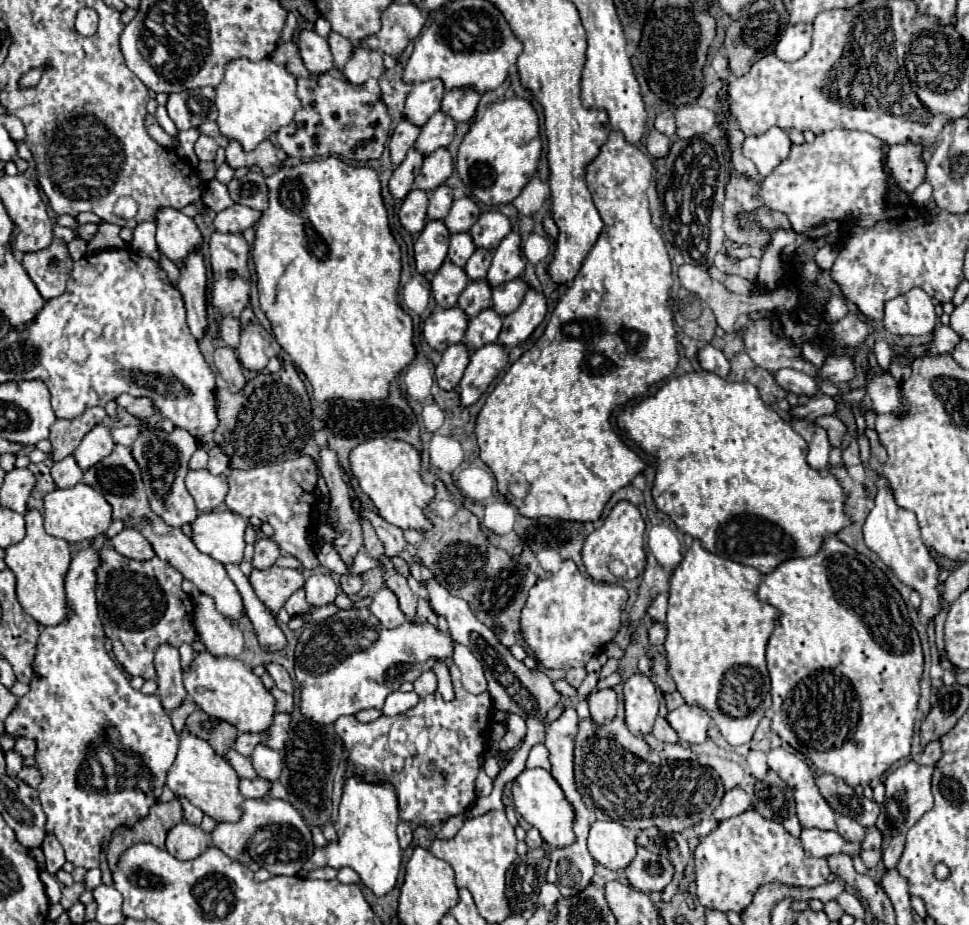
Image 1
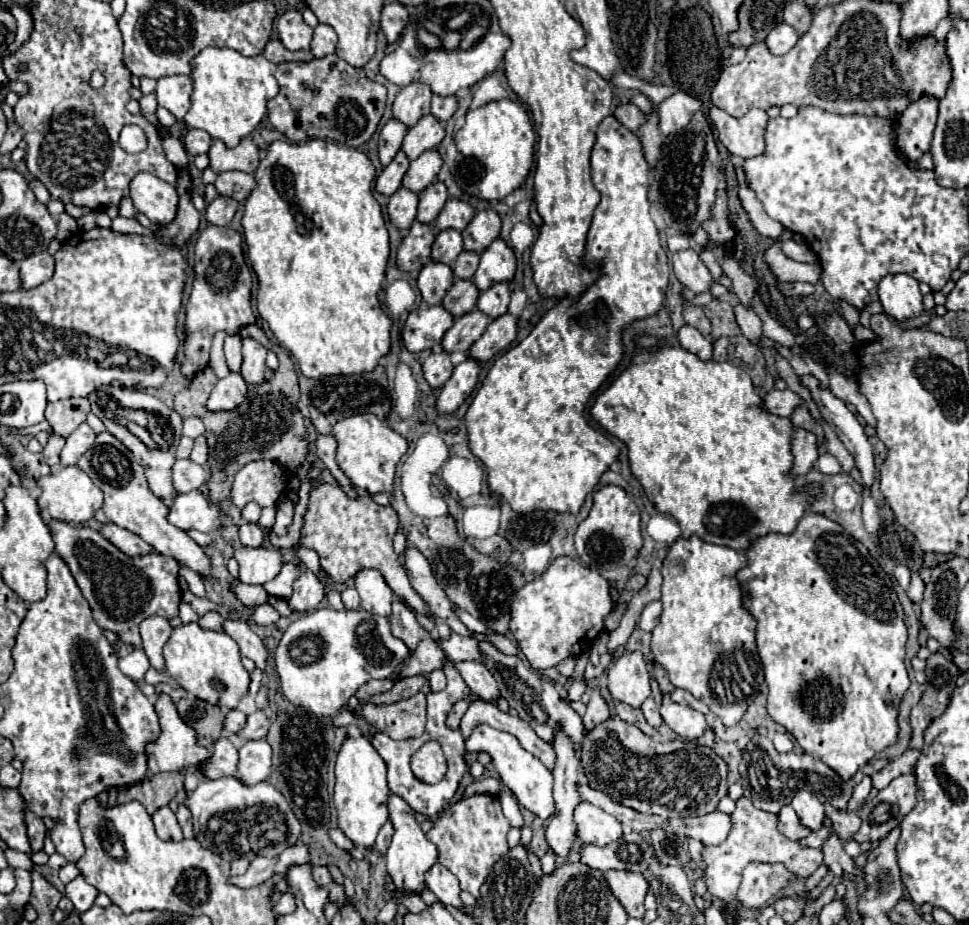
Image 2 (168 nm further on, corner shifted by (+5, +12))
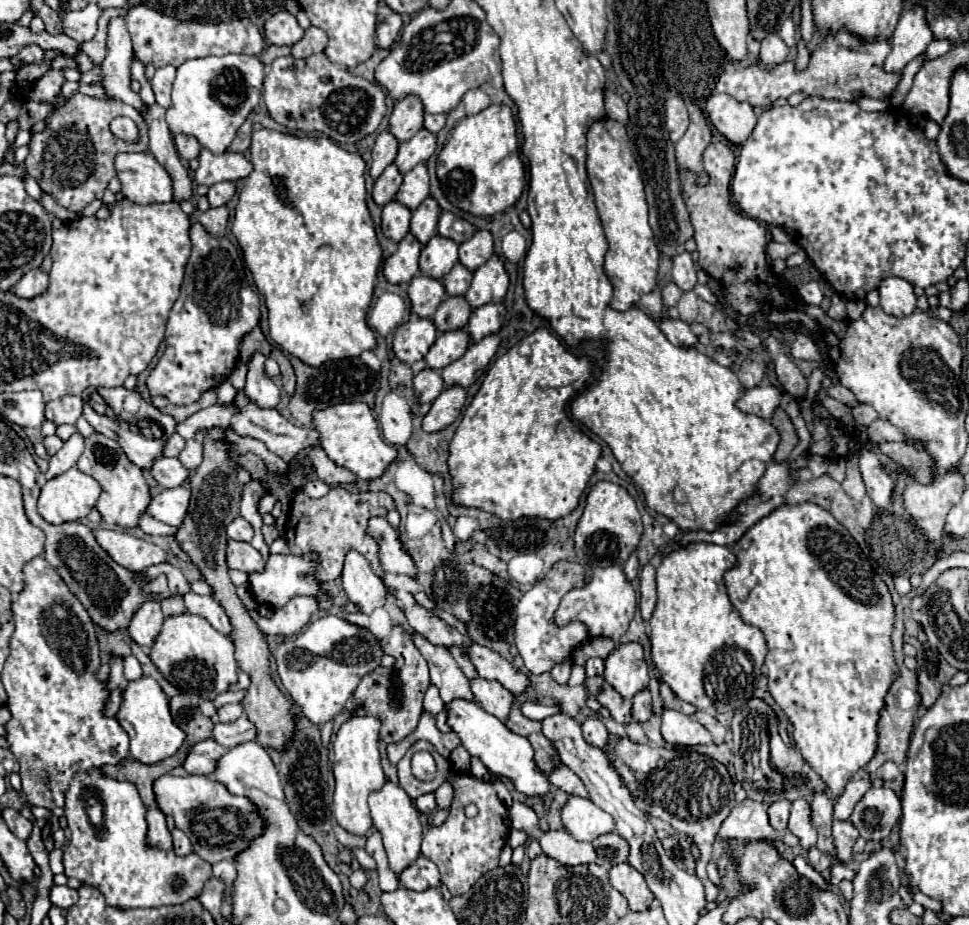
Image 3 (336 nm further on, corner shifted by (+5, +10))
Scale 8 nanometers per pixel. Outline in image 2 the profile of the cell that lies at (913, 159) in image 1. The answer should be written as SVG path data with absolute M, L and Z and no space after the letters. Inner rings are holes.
M920 96L914 100L898 120L898 148L900 152L916 162L932 142L932 132L938 118L938 98Z

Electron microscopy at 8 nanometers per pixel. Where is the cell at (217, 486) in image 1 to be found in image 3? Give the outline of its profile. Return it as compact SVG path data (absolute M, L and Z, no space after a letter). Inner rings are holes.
M160 458L152 466L152 476L162 488L178 488L190 478L190 470L182 466L178 458Z

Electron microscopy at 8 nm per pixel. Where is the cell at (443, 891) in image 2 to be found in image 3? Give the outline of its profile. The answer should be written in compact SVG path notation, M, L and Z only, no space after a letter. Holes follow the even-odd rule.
M420 856L410 868L406 868L398 876L398 880L404 888L416 890L416 892L424 892L426 888L440 888L438 866L424 856Z

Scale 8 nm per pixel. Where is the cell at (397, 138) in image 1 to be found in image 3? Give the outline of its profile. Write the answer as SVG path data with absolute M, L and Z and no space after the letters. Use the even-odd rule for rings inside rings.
M384 130L378 134L376 144L372 148L372 168L370 168L370 176L378 178L388 164L394 162L396 152L398 152L398 140L390 130Z

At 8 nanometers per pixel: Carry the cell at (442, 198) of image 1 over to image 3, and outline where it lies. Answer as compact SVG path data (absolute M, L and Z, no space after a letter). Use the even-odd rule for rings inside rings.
M428 196L414 212L412 212L412 220L410 220L410 232L422 242L426 244L438 226L438 216L440 216L440 206L438 202Z

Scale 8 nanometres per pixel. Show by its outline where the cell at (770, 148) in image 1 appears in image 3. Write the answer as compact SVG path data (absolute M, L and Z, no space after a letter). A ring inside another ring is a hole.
M712 94L708 98L706 112L714 128L734 146L746 142L758 122L758 114L750 104L738 102L728 94Z

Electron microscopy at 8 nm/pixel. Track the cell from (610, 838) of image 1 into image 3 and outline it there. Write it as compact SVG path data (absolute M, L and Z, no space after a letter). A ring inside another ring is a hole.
M570 796L562 808L564 828L580 842L592 842L602 834L614 830L614 820L608 812L598 808L592 800Z

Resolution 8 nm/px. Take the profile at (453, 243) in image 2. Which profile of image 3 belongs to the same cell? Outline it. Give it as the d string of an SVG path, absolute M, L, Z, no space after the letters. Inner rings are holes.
M432 236L422 248L420 270L432 278L444 278L458 260L458 244L444 236Z

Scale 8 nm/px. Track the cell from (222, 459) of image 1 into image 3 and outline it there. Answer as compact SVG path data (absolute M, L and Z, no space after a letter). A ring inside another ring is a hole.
M198 434L196 438L188 440L184 450L180 452L178 460L188 468L188 470L196 470L198 464L202 462L202 436Z

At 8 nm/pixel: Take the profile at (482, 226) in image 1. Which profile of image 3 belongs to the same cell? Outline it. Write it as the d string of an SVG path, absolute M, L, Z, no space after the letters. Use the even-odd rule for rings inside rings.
M476 230L470 240L466 240L466 242L460 244L460 258L458 260L466 268L476 270L492 254L494 254L494 238L492 238L492 232L490 230Z

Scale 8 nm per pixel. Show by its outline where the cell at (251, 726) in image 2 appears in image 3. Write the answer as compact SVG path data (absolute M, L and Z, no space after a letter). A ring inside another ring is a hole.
M242 714L238 720L230 722L230 724L214 724L214 740L218 744L222 744L224 748L234 748L238 744L256 740L256 728L254 724L250 724L250 720Z

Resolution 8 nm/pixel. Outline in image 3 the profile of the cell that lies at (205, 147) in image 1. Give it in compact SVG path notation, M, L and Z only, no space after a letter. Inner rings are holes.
M178 134L176 138L176 148L178 148L178 154L186 160L192 160L192 158L198 158L202 146L198 144L198 140L194 136L184 136L184 134Z

